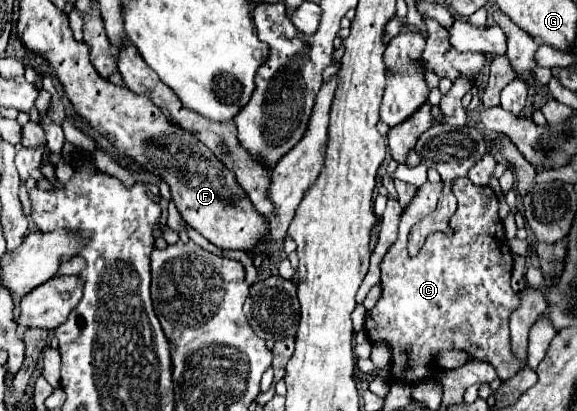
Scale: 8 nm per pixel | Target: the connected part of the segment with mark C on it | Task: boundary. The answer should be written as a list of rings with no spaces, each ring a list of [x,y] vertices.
[[[468,177],[454,181],[454,195],[458,199],[458,209],[450,217],[450,227],[454,229],[454,237],[444,235],[442,231],[430,233],[426,237],[424,247],[416,257],[408,257],[406,253],[406,241],[408,231],[414,223],[422,221],[426,215],[436,211],[440,185],[424,183],[418,187],[414,199],[410,201],[408,209],[400,215],[400,235],[396,243],[388,249],[384,255],[384,261],[380,265],[382,269],[382,297],[376,303],[372,311],[366,313],[364,329],[370,335],[372,341],[386,341],[392,347],[392,375],[396,381],[406,381],[410,385],[420,383],[424,379],[434,377],[434,365],[426,363],[430,361],[438,351],[442,349],[464,349],[474,359],[488,361],[496,367],[498,377],[502,381],[514,377],[522,365],[514,359],[510,351],[510,315],[514,313],[514,307],[518,307],[520,299],[510,287],[510,271],[512,271],[512,253],[508,249],[508,241],[500,233],[500,217],[498,217],[498,195],[492,191],[486,191],[486,187],[474,185]]]

